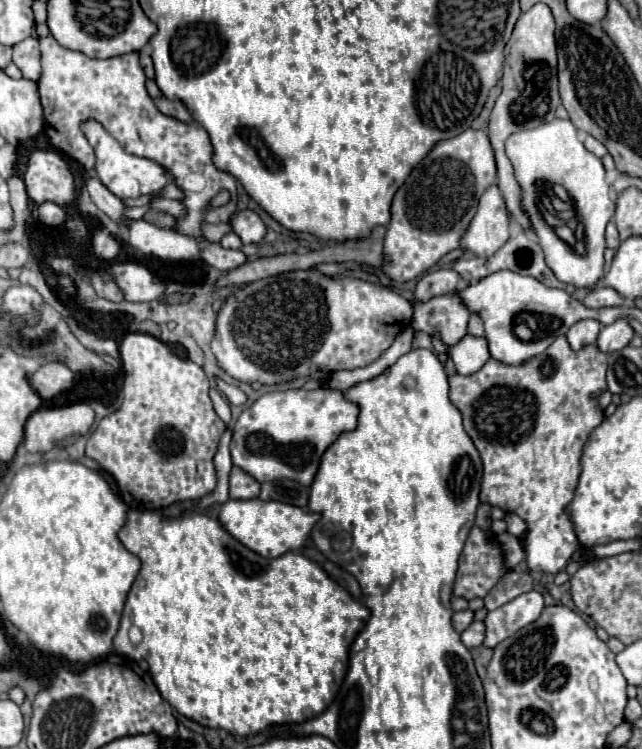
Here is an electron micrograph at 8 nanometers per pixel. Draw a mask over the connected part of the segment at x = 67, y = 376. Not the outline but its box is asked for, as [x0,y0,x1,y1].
[31,362,75,400]

